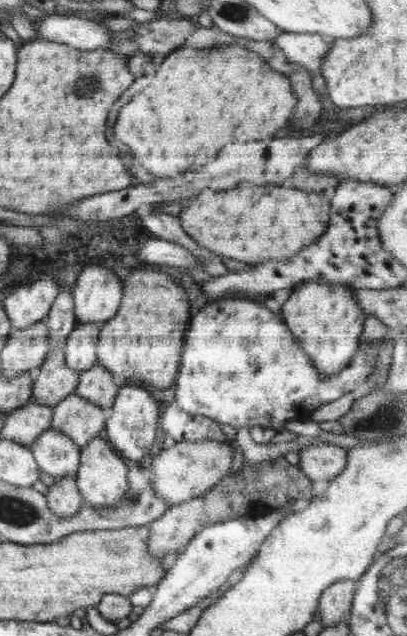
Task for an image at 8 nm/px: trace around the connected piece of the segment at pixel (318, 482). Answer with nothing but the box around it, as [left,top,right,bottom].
[298,444,347,498]

